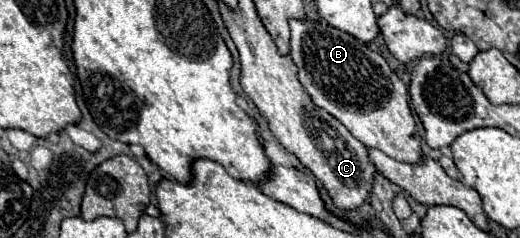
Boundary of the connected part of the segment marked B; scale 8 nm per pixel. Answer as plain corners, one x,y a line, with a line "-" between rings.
291,19
291,57
297,65
297,77
305,91
311,95
313,103
331,113
337,121
341,121
365,147
375,147
387,153
389,157
405,163
421,161
421,139
415,129
415,121
409,109
409,95
405,83
393,73
387,61
371,51
365,43
357,41
349,33
327,25
325,21
313,19

